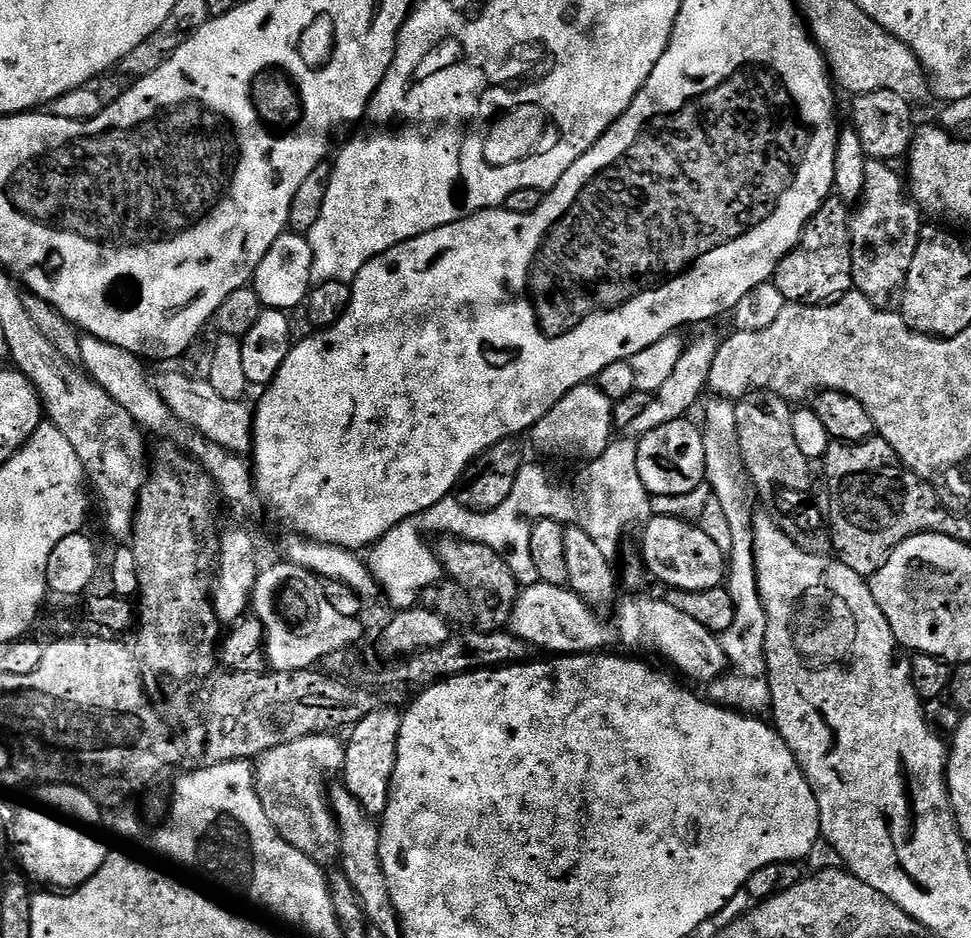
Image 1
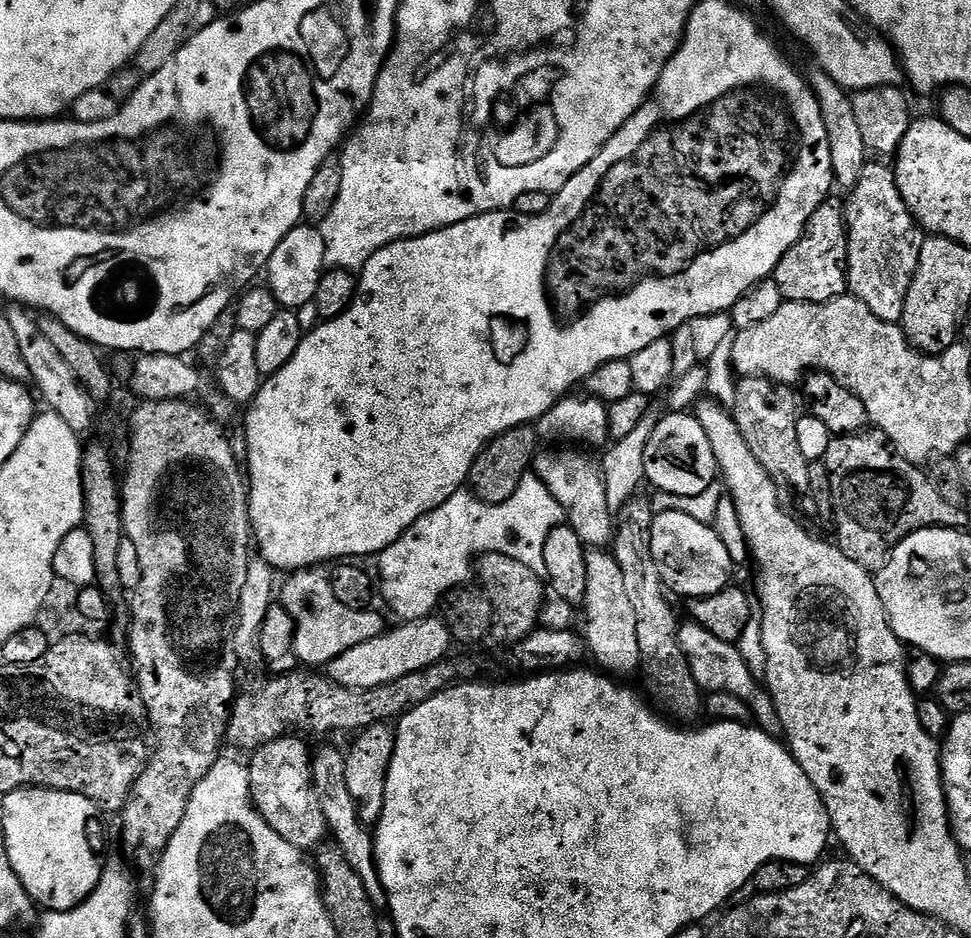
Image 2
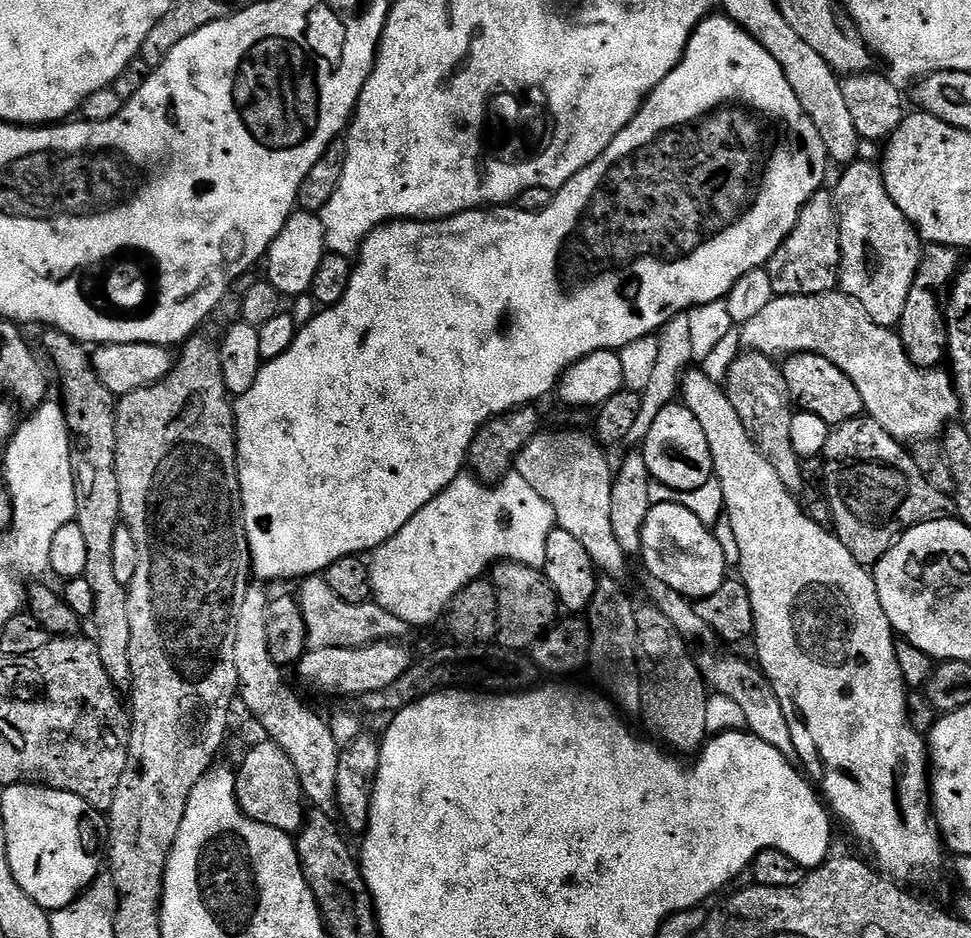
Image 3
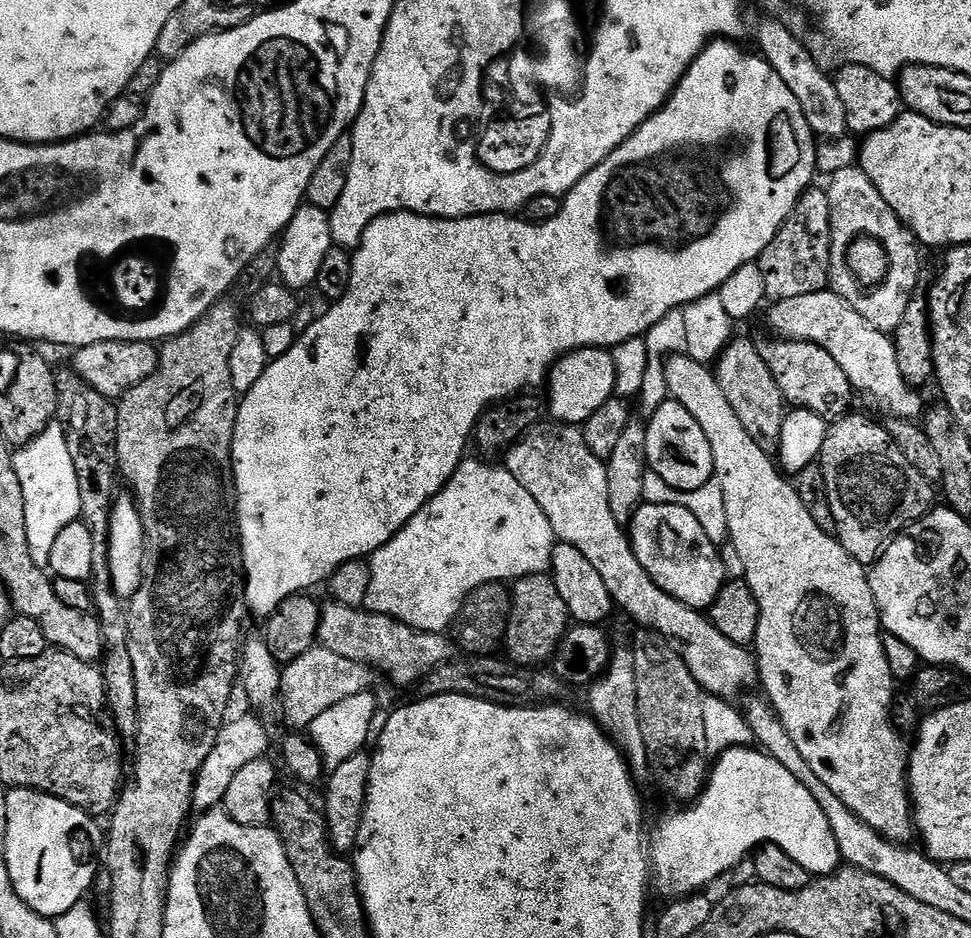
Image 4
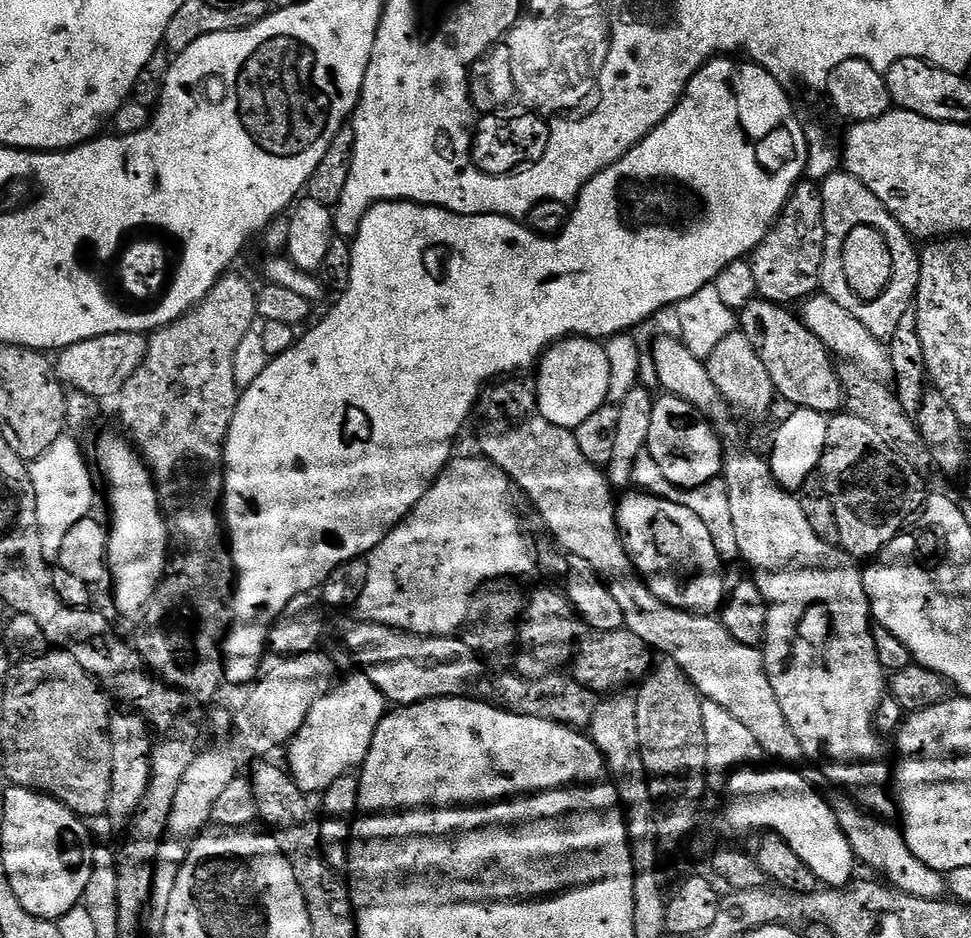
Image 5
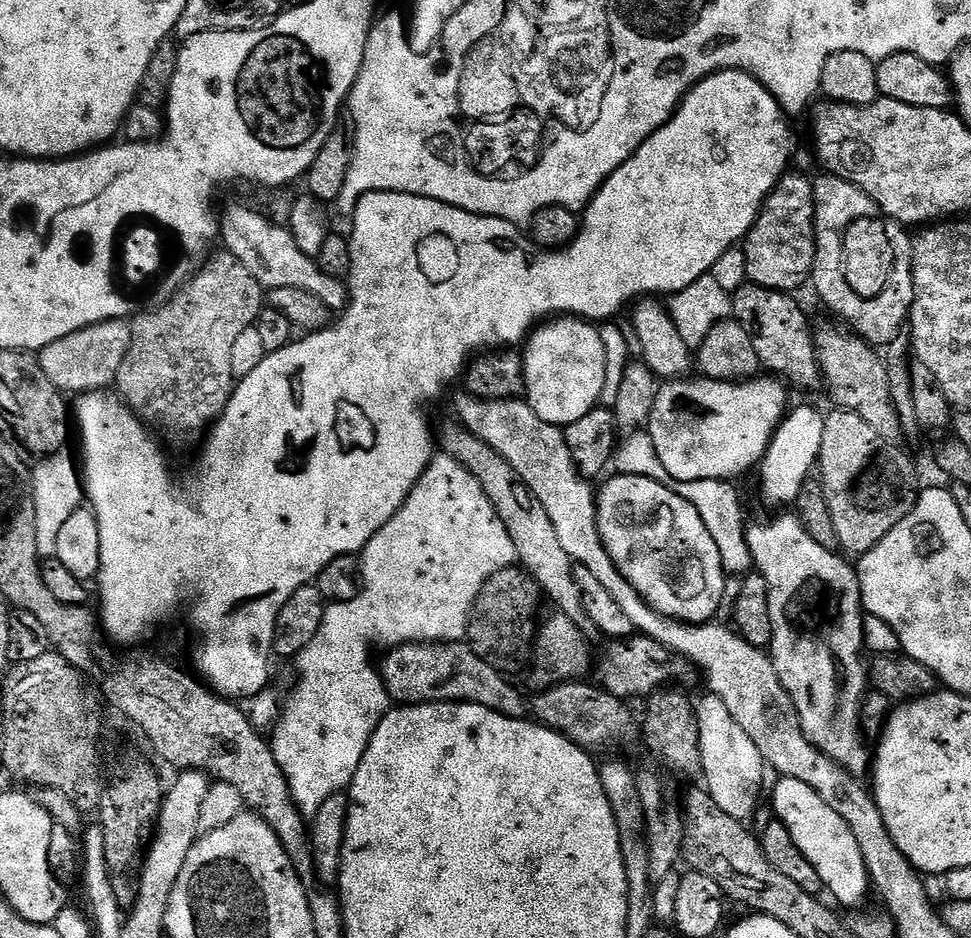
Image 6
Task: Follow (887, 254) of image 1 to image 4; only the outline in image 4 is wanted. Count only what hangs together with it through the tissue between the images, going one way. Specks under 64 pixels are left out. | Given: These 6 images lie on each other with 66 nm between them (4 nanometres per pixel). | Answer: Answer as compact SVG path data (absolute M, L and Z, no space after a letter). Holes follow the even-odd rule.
M858 166L852 168L840 168L832 176L832 181L826 184L828 201L830 202L830 226L832 227L832 261L830 262L831 291L838 293L847 304L854 306L870 326L878 330L892 334L895 333L898 322L902 322L902 317L906 315L906 306L917 295L916 283L920 280L920 252L918 241L908 227L886 206L886 198L878 194L878 186L870 182L870 178ZM856 230L868 230L876 234L880 240L886 242L892 266L894 270L890 272L890 278L886 286L880 290L880 304L878 302L864 302L854 286L854 280L844 268L842 252L846 242ZM917 248L917 249L916 249ZM920 251L920 252L919 252Z

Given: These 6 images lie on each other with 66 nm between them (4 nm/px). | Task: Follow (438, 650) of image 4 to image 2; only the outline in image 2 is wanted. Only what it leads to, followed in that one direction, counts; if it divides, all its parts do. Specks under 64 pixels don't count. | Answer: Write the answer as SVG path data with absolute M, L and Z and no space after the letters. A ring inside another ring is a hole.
M297 570L287 577L284 589L279 589L278 600L288 611L293 620L292 652L295 659L300 659L304 666L326 666L338 654L380 636L386 630L386 623L378 613L368 608L351 608L342 606L334 598L332 581L320 570ZM320 664L320 665L316 665Z

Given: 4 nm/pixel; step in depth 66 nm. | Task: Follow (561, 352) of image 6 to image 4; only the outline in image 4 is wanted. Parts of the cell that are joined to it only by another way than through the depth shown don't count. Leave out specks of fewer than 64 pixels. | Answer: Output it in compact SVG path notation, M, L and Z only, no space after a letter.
M577 348L561 356L552 366L546 381L548 404L552 407L553 421L569 426L583 425L588 413L602 407L602 402L616 396L616 375L611 351L603 348Z

